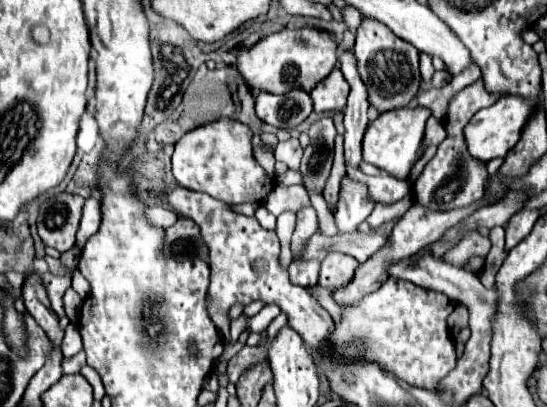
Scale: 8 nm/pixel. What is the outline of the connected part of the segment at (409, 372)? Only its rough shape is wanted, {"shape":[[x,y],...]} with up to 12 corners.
{"shape":[[389,277],[343,307],[319,369],[379,363],[433,389],[455,301]]}

